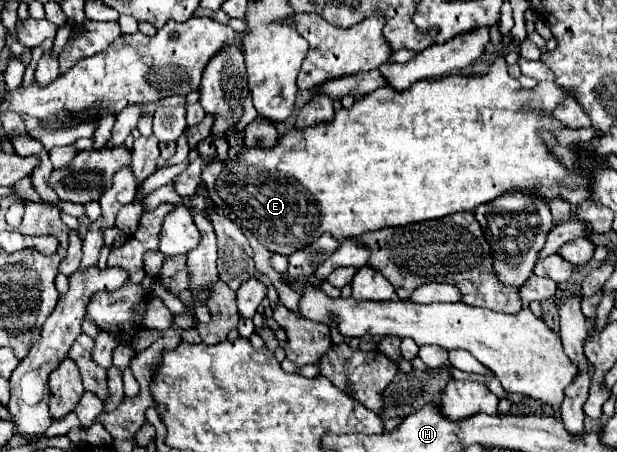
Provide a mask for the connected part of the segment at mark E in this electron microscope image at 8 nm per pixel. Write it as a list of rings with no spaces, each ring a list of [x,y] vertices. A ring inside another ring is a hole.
[[[498,56],[492,62],[490,70],[484,76],[472,78],[472,76],[454,76],[454,74],[448,74],[448,76],[440,76],[440,78],[434,78],[434,80],[414,82],[404,92],[396,92],[394,88],[384,86],[384,88],[378,88],[378,90],[366,94],[364,98],[358,98],[352,108],[340,108],[330,122],[320,122],[320,124],[308,126],[308,128],[288,128],[278,138],[278,142],[272,148],[264,148],[264,146],[248,148],[244,144],[242,146],[242,152],[236,158],[228,160],[226,166],[224,166],[224,170],[222,170],[222,174],[218,176],[218,180],[216,180],[216,194],[242,220],[242,228],[248,230],[252,236],[256,236],[262,246],[266,246],[270,252],[286,254],[286,256],[290,256],[292,252],[302,250],[304,246],[312,244],[324,232],[332,234],[336,240],[342,240],[342,238],[356,238],[356,236],[362,236],[364,232],[372,232],[372,230],[380,230],[380,228],[388,228],[388,226],[406,226],[406,224],[412,224],[412,222],[436,220],[436,218],[442,218],[442,216],[448,216],[448,214],[454,214],[454,212],[474,210],[478,204],[490,202],[492,198],[496,198],[496,196],[500,196],[500,194],[504,194],[508,190],[518,190],[518,188],[524,188],[526,194],[528,194],[528,188],[530,188],[532,194],[544,196],[546,202],[550,202],[552,198],[560,196],[560,198],[568,200],[572,206],[576,206],[576,204],[580,204],[580,202],[584,202],[584,200],[590,198],[586,172],[580,172],[580,170],[578,172],[568,172],[564,166],[560,166],[558,162],[554,162],[554,158],[548,152],[548,148],[544,146],[544,142],[536,136],[536,130],[546,128],[546,130],[554,132],[556,138],[560,140],[560,144],[564,144],[564,146],[580,144],[580,142],[592,140],[596,136],[596,130],[592,130],[592,128],[584,128],[584,130],[576,130],[574,132],[574,130],[568,130],[560,122],[556,122],[556,120],[550,118],[550,112],[564,100],[566,94],[568,92],[562,86],[558,86],[556,82],[540,82],[540,86],[536,86],[536,88],[524,90],[520,86],[520,82],[508,74],[508,68],[506,68],[506,62],[504,62],[502,56]],[[540,110],[544,110],[546,116],[540,116],[538,114]]]

